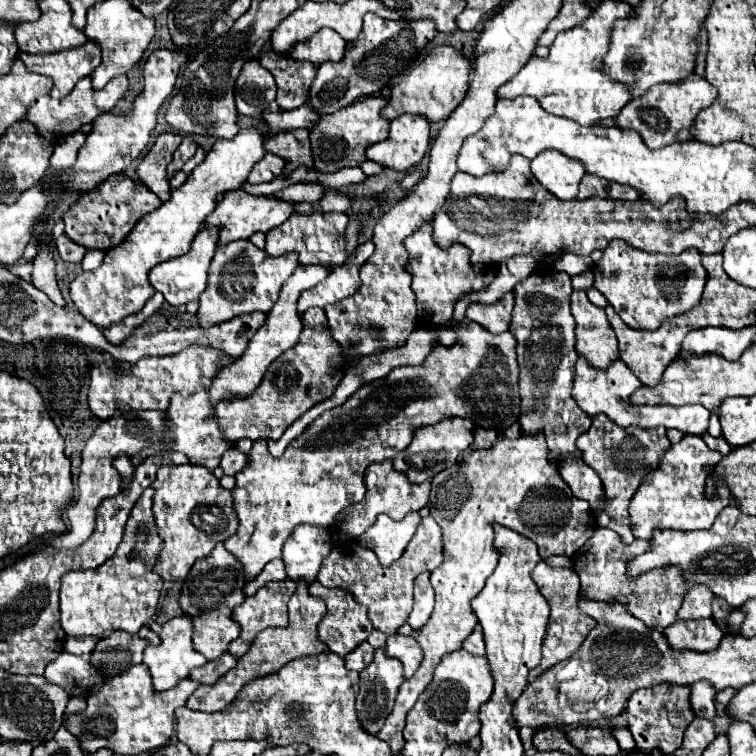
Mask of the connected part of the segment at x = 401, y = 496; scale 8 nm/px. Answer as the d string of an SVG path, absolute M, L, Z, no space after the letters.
M387 459L383 463L373 463L371 467L367 467L367 471L365 471L365 487L367 487L365 499L361 503L355 503L355 505L343 509L339 513L339 517L335 517L333 531L347 533L351 539L357 539L361 533L365 533L375 523L377 515L385 513L391 519L399 521L407 513L423 509L429 503L429 495L431 495L431 479L427 483L421 483L421 485L409 483L407 475L403 475L403 473L399 473L399 471L395 471L391 467L391 459Z

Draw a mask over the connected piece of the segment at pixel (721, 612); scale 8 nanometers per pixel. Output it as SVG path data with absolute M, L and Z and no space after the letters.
M715 595L715 599L713 599L713 621L719 625L719 629L723 629L725 635L737 633L741 623L743 623L743 611L737 607L731 607L729 603L723 603L723 599L719 599Z

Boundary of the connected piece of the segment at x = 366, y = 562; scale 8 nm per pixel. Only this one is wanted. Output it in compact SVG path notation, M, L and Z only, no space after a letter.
M433 517L421 519L415 539L407 545L403 559L393 563L391 567L383 567L377 555L371 549L361 545L353 545L347 549L333 549L327 559L323 559L323 567L319 569L317 581L325 587L339 587L351 591L355 601L369 609L369 619L375 629L383 631L387 637L395 635L397 629L407 621L413 607L413 581L421 571L433 571L443 561L443 543L441 543L441 527Z

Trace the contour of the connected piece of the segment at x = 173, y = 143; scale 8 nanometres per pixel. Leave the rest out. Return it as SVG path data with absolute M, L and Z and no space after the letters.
M161 133L153 145L153 149L141 159L137 167L137 175L143 185L147 185L161 201L167 201L169 195L169 185L165 177L165 169L169 161L173 159L175 149L181 143L181 135L175 133Z

